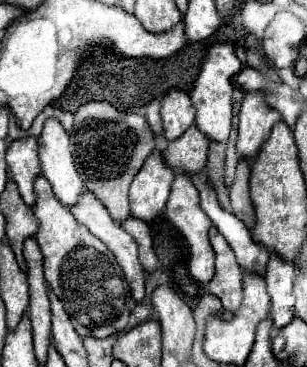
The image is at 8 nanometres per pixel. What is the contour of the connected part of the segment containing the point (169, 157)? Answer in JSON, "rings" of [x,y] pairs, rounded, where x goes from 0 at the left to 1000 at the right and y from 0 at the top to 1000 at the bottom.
{"rings":[[[616,343],[596,371],[550,387],[531,425],[557,458],[590,458],[609,474],[655,469],[674,447],[681,376],[642,354],[642,343]]]}

